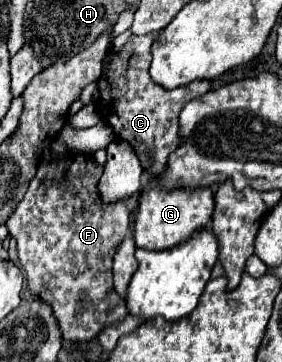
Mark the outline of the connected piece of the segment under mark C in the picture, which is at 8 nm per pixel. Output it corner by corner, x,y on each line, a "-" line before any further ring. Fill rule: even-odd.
148,33
148,35
132,35
126,45
112,55
110,65
98,79
98,109
104,117
104,121
114,129
118,139
124,139
132,145
136,155
140,157
140,163
146,173
152,177
160,177
164,173
164,167
168,163
168,157
176,147
180,147
180,121
178,115
182,107
196,99
202,97
204,93
210,91
212,83
208,79
198,79
192,81
184,87
176,89
164,89
162,85
156,85
150,79
150,47
158,39
160,33

